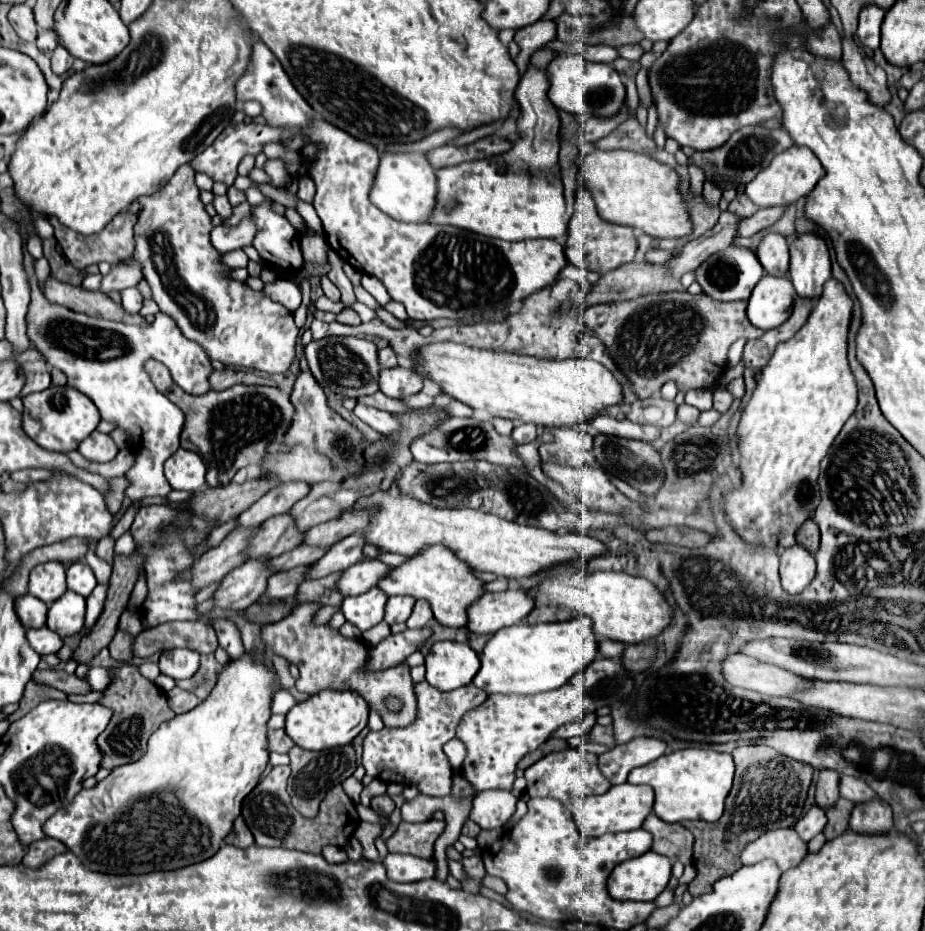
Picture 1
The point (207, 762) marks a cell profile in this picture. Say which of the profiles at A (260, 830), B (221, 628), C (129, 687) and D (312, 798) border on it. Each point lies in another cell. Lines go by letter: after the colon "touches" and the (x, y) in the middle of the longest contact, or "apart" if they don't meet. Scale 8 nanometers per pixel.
A: touches (247, 795)
B: touches (240, 658)
C: touches (146, 746)
D: touches (267, 741)

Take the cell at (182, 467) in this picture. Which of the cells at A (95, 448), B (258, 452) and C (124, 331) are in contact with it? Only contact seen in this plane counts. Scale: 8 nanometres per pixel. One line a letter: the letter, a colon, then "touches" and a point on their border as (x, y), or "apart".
A: apart
B: touches (202, 461)
C: touches (163, 469)

